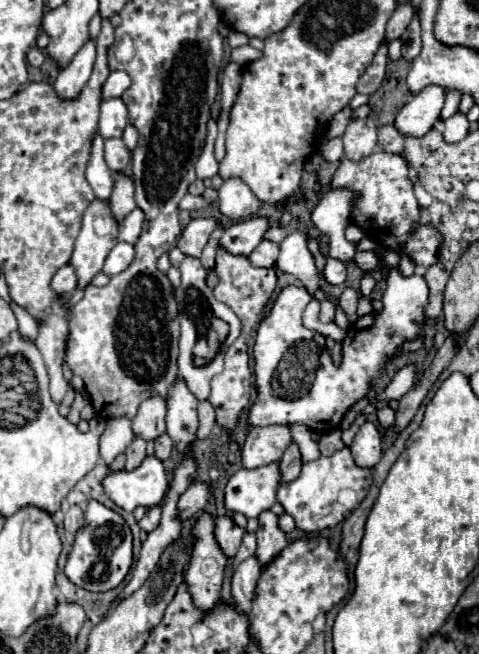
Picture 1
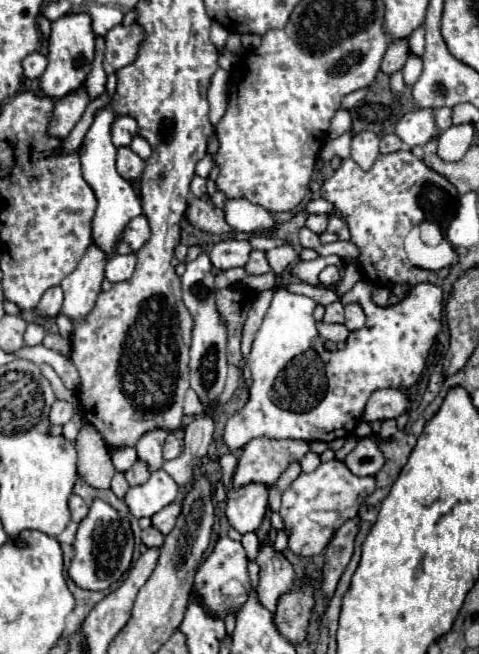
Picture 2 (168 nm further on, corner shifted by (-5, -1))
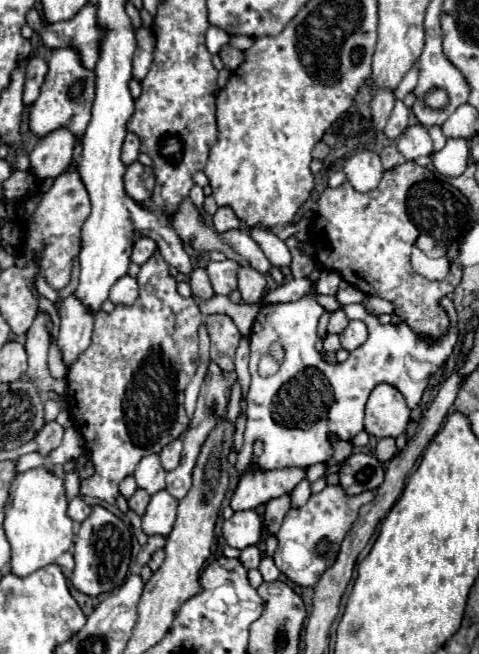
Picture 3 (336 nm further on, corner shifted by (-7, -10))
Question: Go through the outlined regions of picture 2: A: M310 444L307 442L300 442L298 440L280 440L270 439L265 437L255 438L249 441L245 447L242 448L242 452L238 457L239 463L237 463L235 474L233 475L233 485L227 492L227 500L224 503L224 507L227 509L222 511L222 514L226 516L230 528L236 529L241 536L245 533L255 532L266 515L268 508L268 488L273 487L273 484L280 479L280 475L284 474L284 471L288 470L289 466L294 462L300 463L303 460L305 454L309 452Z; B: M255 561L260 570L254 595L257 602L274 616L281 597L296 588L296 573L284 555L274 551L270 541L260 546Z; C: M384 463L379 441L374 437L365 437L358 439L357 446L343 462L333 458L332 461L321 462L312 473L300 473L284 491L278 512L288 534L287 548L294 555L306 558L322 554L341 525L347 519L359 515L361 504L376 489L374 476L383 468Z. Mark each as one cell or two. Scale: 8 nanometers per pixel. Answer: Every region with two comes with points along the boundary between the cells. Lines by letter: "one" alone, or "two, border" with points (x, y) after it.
A: two, border (268, 487), (250, 482), (245, 486), (232, 488)
B: one
C: two, border (344, 462), (358, 476), (373, 476)

